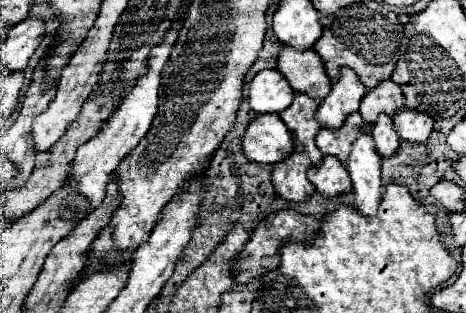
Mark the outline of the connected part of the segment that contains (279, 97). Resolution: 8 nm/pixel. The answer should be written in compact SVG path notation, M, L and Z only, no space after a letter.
M261 70L249 82L249 106L257 114L281 112L293 102L293 88L277 70Z

